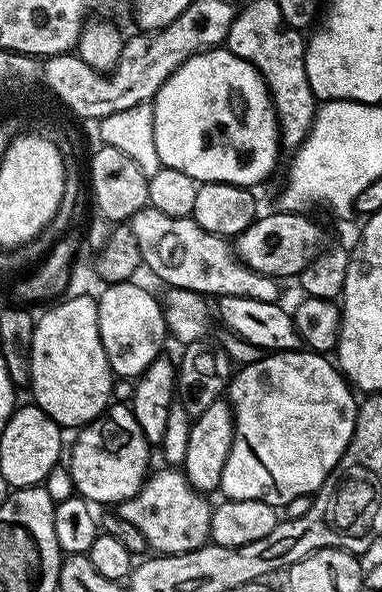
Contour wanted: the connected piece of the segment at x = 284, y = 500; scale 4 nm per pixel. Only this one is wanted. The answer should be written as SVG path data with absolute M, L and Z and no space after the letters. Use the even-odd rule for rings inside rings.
M313 351L267 352L258 361L243 364L231 376L228 384L230 411L234 414L234 442L232 443L232 451L228 451L228 463L224 463L220 486L221 496L232 501L256 499L275 507L285 507L288 503L292 503L292 499L310 497L317 493L319 487L330 478L330 473L338 465L338 461L346 454L346 448L354 434L354 426L358 424L359 402L354 401L353 396L355 397L355 394L352 392L351 386L336 368L335 362L329 356L321 353Z

